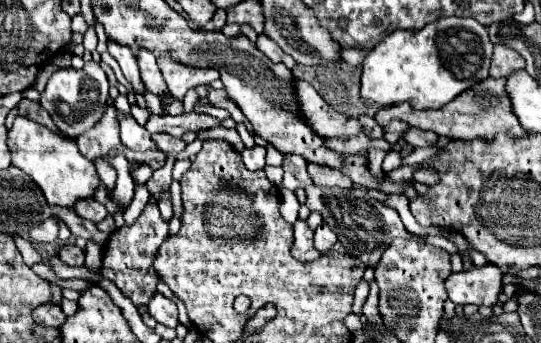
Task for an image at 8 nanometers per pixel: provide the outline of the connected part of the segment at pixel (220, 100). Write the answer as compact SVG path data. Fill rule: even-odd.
M209 88L209 92L207 92L207 98L209 98L209 102L213 104L213 106L217 106L217 108L225 108L229 114L231 114L231 118L235 120L235 122L241 122L241 124L245 124L247 126L247 130L253 134L253 128L251 128L251 124L247 124L247 118L243 116L243 112L239 110L239 106L227 96L227 92L225 90L215 90L215 88Z

